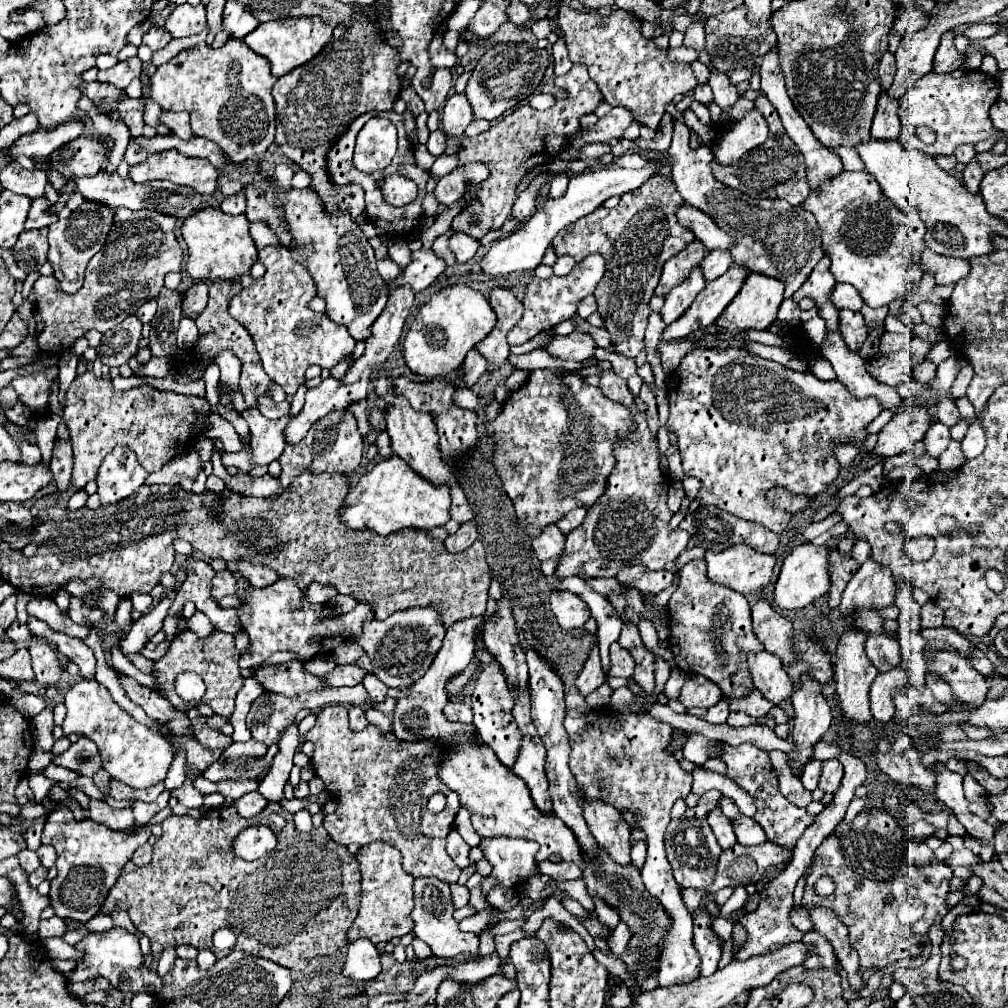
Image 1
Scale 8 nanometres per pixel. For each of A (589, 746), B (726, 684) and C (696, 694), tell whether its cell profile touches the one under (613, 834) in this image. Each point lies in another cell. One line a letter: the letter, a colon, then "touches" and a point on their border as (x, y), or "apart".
A: touches (599, 799)
B: apart
C: apart

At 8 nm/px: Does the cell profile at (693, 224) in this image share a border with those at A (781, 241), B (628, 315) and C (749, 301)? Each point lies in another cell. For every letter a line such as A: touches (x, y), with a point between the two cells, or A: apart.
A: touches (713, 221)
B: touches (680, 223)
C: apart

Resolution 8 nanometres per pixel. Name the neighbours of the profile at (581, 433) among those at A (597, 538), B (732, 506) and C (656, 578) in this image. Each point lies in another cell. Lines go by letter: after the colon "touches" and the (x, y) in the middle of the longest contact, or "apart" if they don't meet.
A: touches (614, 439)
B: apart
C: apart

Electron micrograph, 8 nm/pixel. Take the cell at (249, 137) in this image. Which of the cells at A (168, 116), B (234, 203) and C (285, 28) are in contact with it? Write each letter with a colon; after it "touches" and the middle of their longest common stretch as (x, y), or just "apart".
A: touches (180, 111)
B: apart
C: touches (262, 56)

